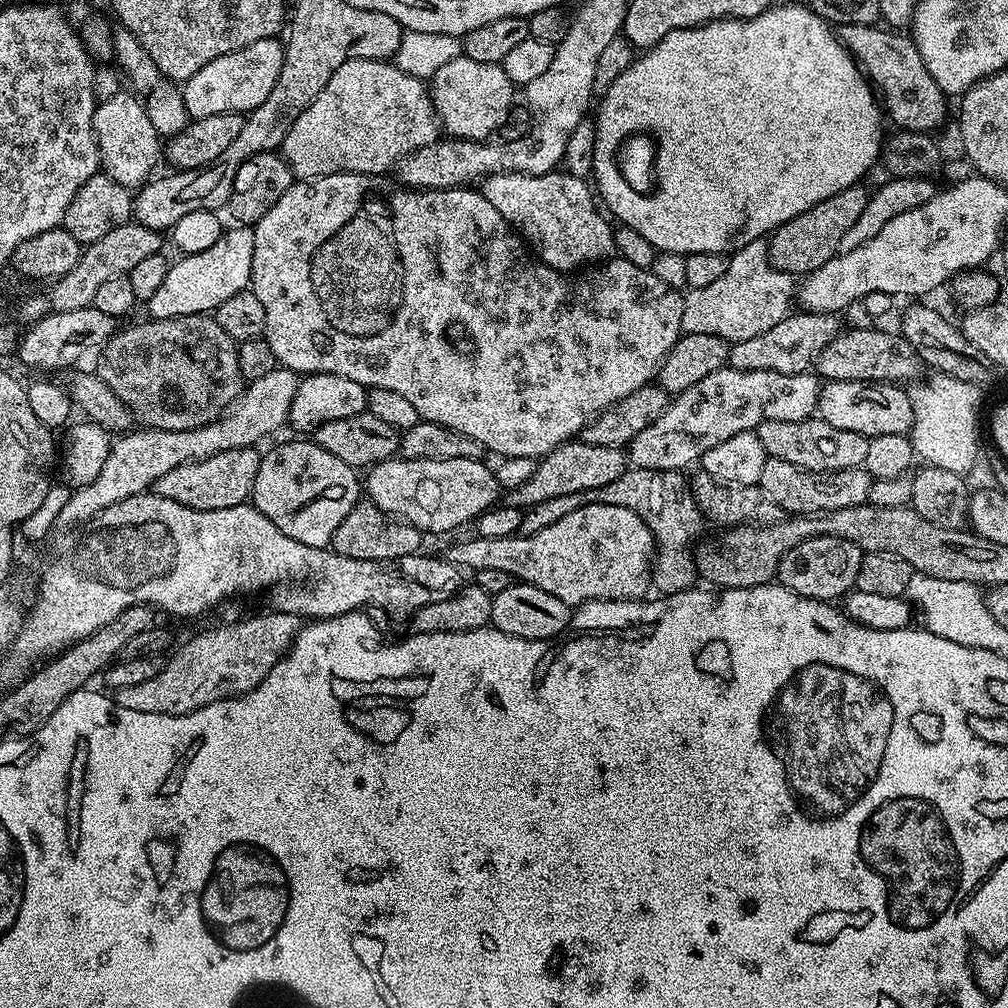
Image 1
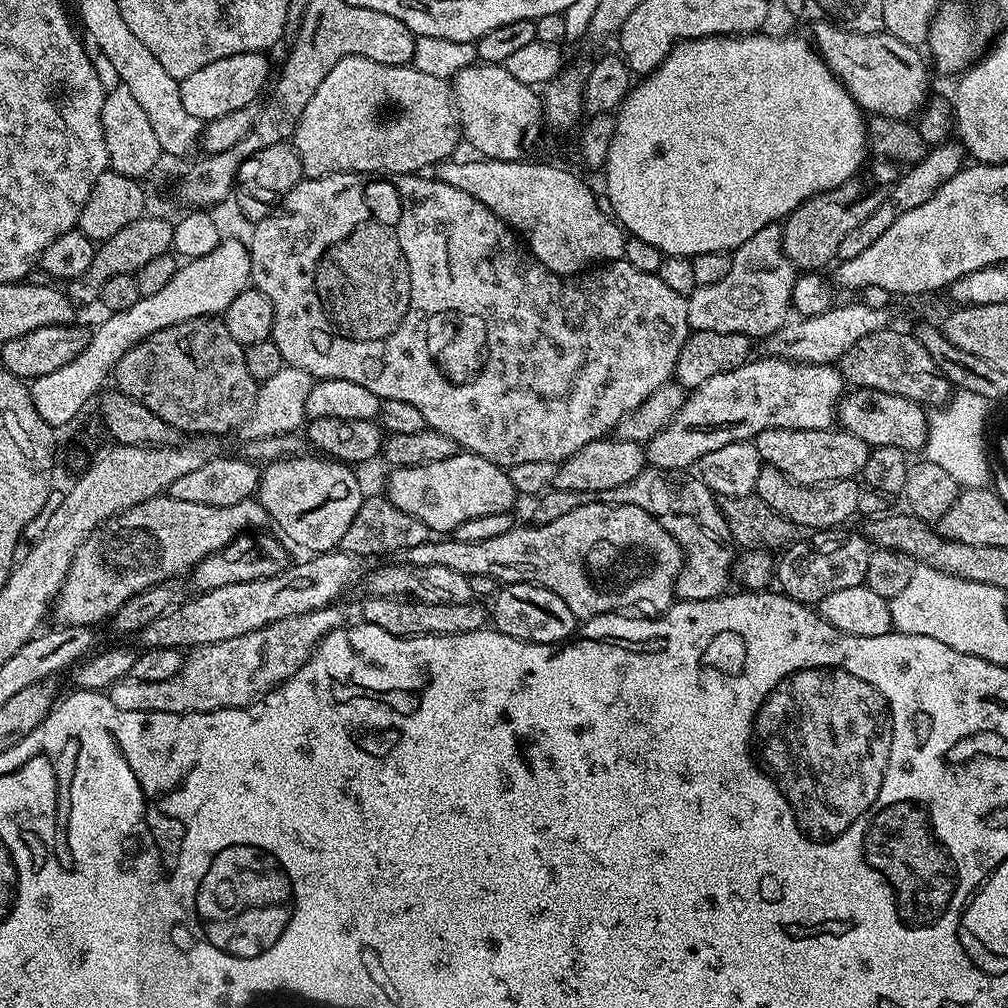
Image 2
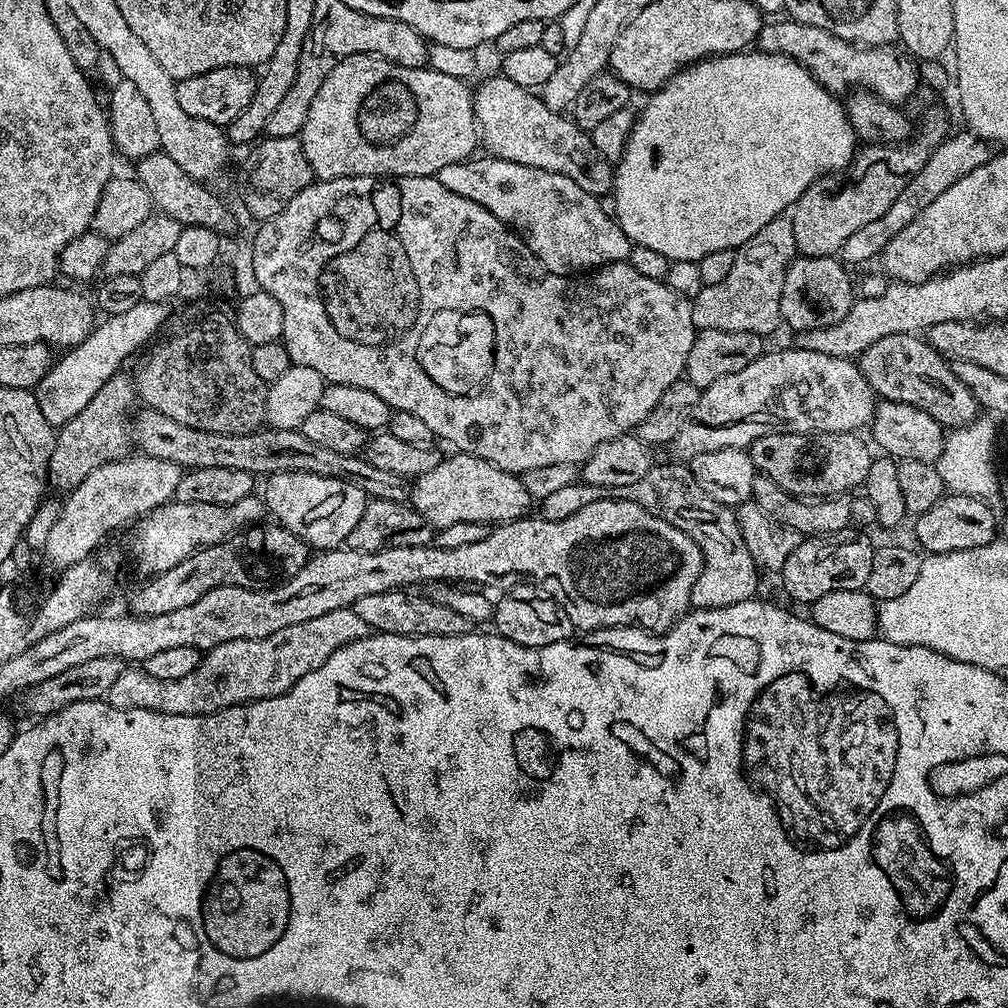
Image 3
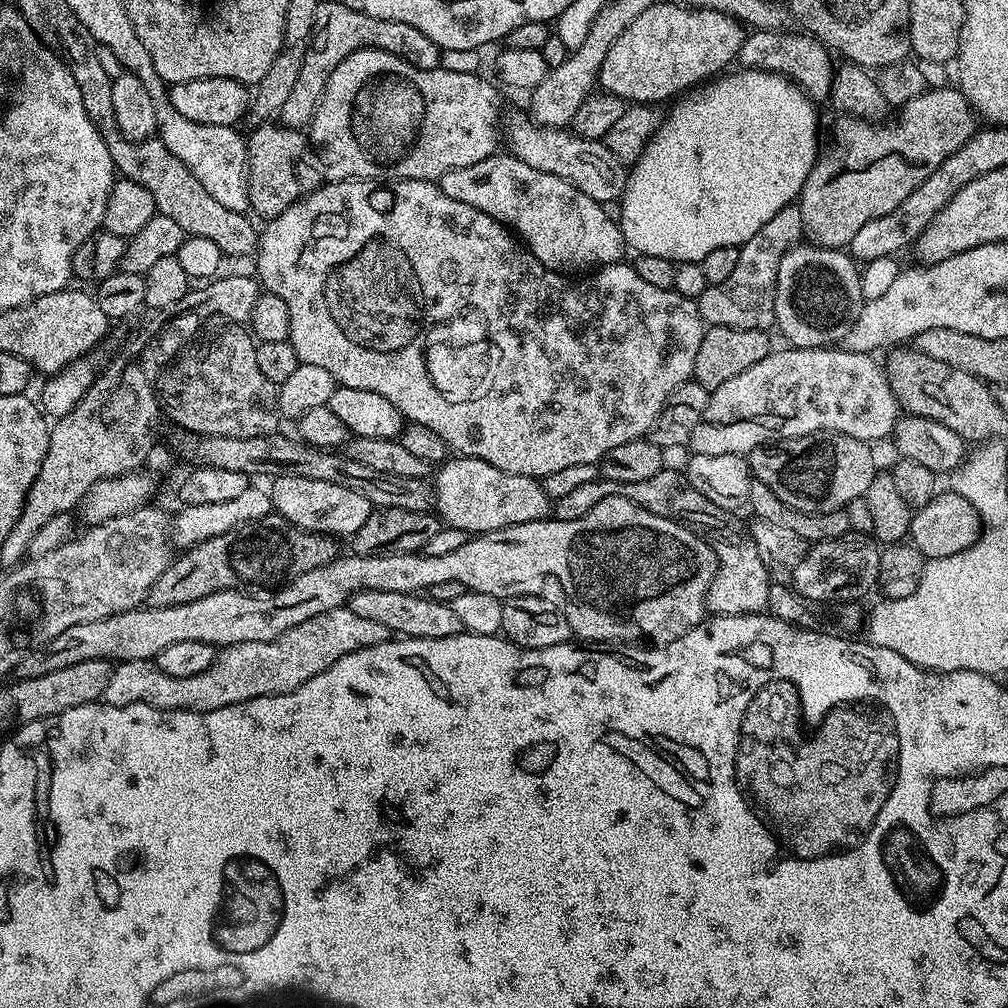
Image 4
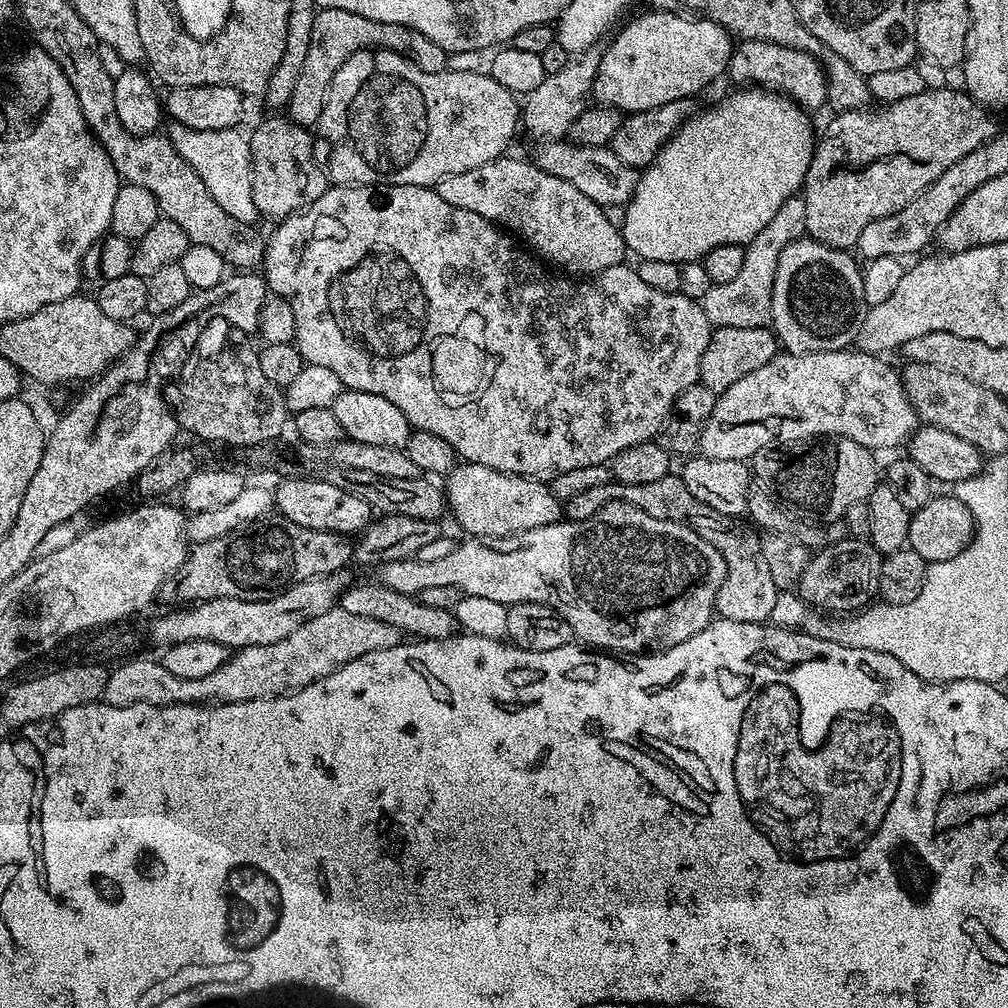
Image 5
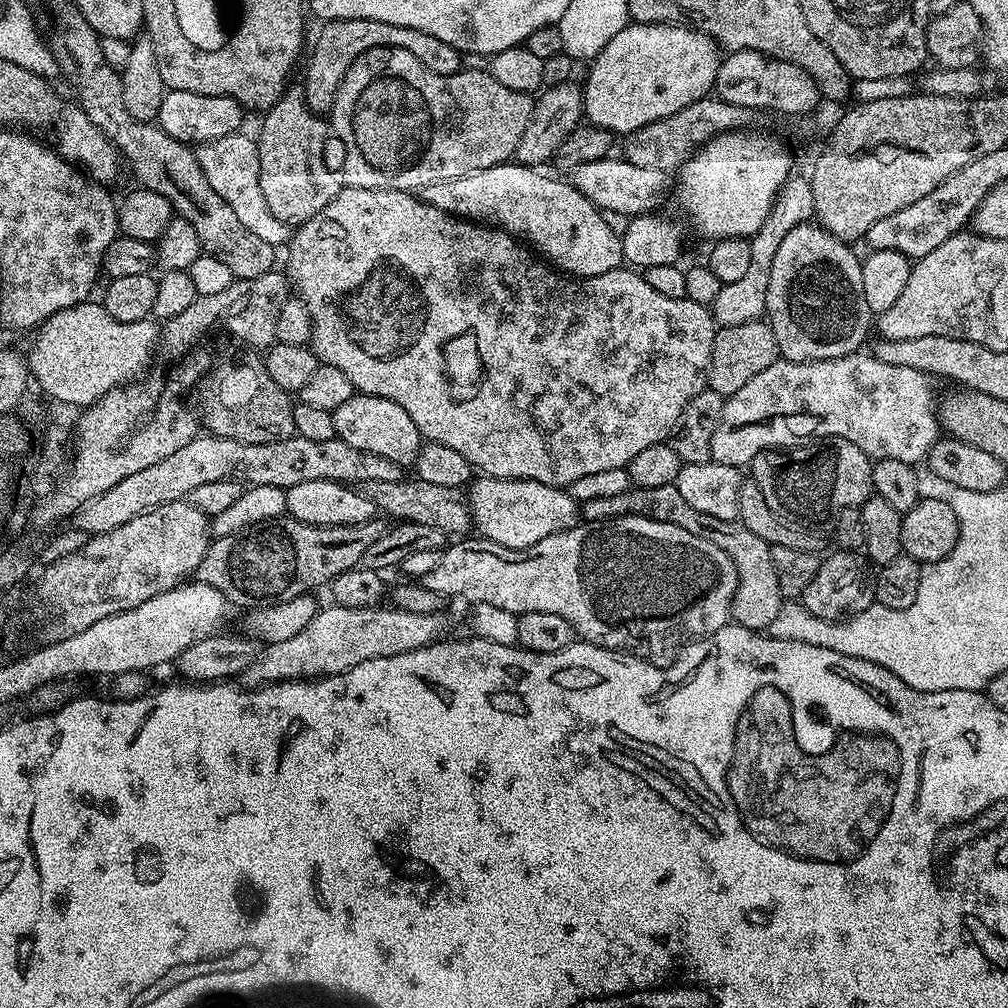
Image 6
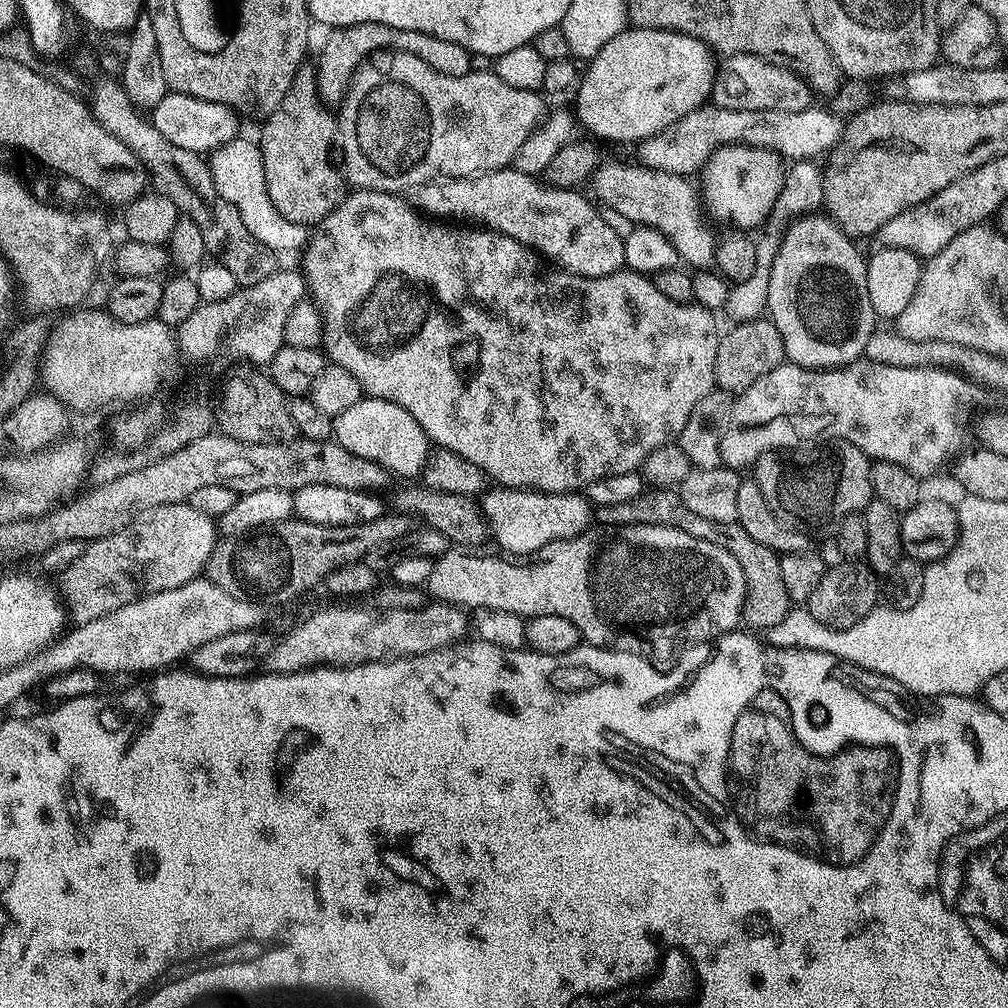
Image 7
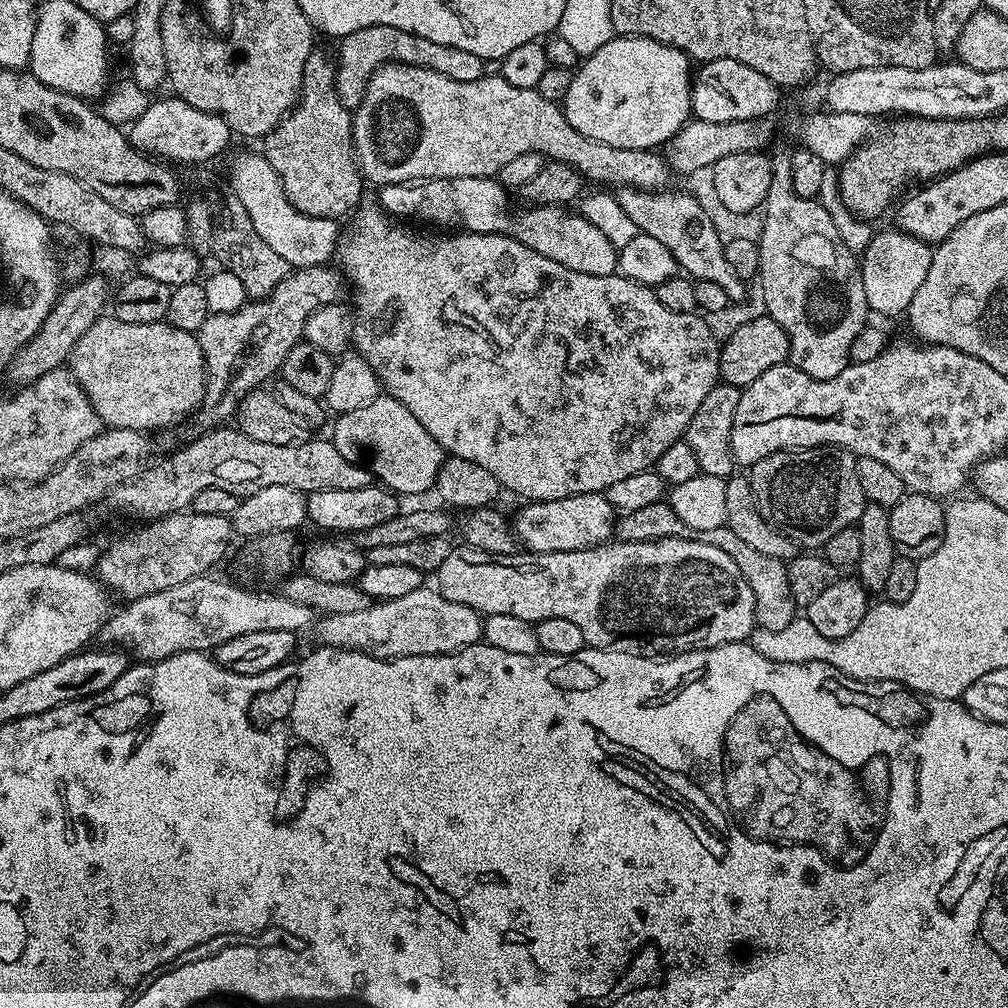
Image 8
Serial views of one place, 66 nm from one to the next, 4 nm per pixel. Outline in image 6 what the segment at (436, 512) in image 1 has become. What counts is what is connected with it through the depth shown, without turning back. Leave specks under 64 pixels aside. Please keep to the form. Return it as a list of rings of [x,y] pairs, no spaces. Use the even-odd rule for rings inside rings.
[[[483,474],[467,485],[472,522],[483,539],[507,548],[529,548],[550,534],[570,530],[578,522],[578,501],[568,491],[533,480],[507,480]]]

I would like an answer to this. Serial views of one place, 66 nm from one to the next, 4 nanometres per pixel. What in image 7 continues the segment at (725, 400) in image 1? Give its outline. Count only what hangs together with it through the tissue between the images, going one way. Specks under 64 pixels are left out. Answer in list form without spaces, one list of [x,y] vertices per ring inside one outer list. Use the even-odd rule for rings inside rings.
[[[863,358],[855,364],[827,370],[785,362],[733,399],[728,425],[722,434],[720,462],[723,467],[733,470],[751,469],[758,457],[767,452],[791,450],[805,442],[831,438],[850,442],[873,461],[893,463],[914,477],[932,476],[939,468],[946,467],[948,460],[950,464],[961,455],[964,439],[968,436],[968,419],[984,393],[980,384],[950,368],[903,368],[869,364]]]

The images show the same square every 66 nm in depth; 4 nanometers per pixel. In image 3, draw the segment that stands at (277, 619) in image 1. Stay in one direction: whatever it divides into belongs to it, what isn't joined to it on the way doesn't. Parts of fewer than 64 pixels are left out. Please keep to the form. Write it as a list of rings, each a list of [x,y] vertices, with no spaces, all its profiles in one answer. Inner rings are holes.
[[[355,607],[330,610],[330,614],[321,614],[319,618],[310,618],[310,622],[298,622],[294,626],[286,626],[286,630],[278,630],[278,634],[270,634],[266,638],[246,638],[245,640],[235,640],[234,642],[222,642],[218,646],[207,649],[201,655],[200,665],[191,674],[186,674],[186,678],[177,678],[174,682],[166,682],[162,678],[150,678],[150,674],[146,674],[143,667],[140,666],[125,667],[124,672],[118,674],[118,679],[115,680],[114,686],[110,686],[106,699],[109,704],[113,704],[116,708],[121,708],[122,710],[154,710],[162,714],[178,714],[179,716],[209,716],[210,713],[221,712],[224,708],[233,708],[239,704],[253,704],[255,700],[274,698],[275,696],[281,696],[283,692],[289,692],[298,681],[306,678],[306,674],[310,674],[310,670],[318,670],[318,666],[322,666],[322,662],[326,662],[326,658],[330,658],[330,654],[334,654],[334,650],[338,650],[355,640],[361,640],[363,636],[369,635],[369,632],[370,629],[366,626],[366,622],[362,622],[362,618],[358,618]]]

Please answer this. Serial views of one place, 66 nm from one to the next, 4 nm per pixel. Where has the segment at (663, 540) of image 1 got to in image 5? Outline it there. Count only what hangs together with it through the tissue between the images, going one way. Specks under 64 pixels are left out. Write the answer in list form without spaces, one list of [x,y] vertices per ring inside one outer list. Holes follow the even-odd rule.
[[[680,474],[663,476],[658,478],[658,482],[642,482],[641,484],[613,482],[606,486],[593,486],[591,490],[574,494],[574,498],[563,501],[562,512],[569,520],[585,520],[598,514],[602,506],[610,506],[610,502],[626,502],[650,514],[650,518],[662,518],[694,530],[694,534],[710,542],[710,546],[714,546],[714,550],[722,554],[726,562],[726,578],[716,591],[715,615],[719,619],[755,624],[771,621],[777,591],[774,586],[774,577],[770,574],[770,566],[766,566],[766,558],[762,554],[761,537],[755,527],[749,526],[743,519],[718,514],[718,510],[706,506],[706,502],[698,502],[698,498],[694,498],[694,494],[686,490],[686,482]]]

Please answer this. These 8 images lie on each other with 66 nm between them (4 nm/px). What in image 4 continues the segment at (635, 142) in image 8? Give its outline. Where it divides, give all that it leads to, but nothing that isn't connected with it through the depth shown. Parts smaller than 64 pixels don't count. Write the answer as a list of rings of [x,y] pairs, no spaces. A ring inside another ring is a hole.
[[[654,2],[649,8],[642,10],[642,14],[638,14],[638,18],[634,18],[634,22],[626,26],[626,30],[622,30],[622,38],[618,38],[614,46],[610,46],[610,54],[606,54],[606,62],[602,62],[599,87],[632,104],[656,106],[659,105],[659,100],[671,101],[709,78],[723,73],[729,67],[727,64],[739,57],[745,35],[745,25],[727,12]]]

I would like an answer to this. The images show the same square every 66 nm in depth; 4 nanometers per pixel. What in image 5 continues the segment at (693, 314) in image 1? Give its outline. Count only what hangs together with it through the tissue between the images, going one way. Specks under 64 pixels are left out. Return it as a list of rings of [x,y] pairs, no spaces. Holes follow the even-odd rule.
[[[803,195],[792,196],[782,206],[778,206],[778,214],[762,226],[762,230],[754,239],[749,240],[744,249],[742,271],[734,278],[734,282],[715,285],[706,293],[704,313],[713,328],[726,326],[746,326],[747,328],[767,328],[772,323],[772,287],[774,274],[778,270],[778,258],[782,258],[782,250],[790,246],[790,242],[801,239],[805,235],[806,202]]]

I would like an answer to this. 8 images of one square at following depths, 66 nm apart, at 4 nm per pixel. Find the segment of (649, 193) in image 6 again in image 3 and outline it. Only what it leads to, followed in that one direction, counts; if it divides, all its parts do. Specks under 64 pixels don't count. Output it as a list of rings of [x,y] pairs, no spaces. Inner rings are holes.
[[[496,74],[489,80],[482,81],[480,85],[475,85],[472,105],[476,115],[478,140],[487,155],[497,156],[506,162],[518,162],[522,166],[534,166],[542,170],[550,170],[554,174],[562,174],[570,178],[570,182],[582,186],[582,190],[597,198],[611,193],[613,165],[606,158],[602,158],[598,150],[594,150],[591,135],[585,129],[579,128],[576,121],[567,115],[547,108],[531,87],[514,82],[502,74]]]

